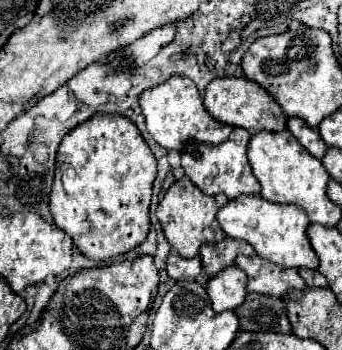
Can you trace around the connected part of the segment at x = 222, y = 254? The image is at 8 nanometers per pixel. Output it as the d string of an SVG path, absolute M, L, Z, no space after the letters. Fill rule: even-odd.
M224 238L222 242L214 242L214 244L204 244L200 248L200 260L204 266L204 272L212 278L214 274L218 274L220 270L228 268L234 264L234 258L238 254L244 256L256 256L254 248L250 244L246 244L244 240L234 240L234 238Z

